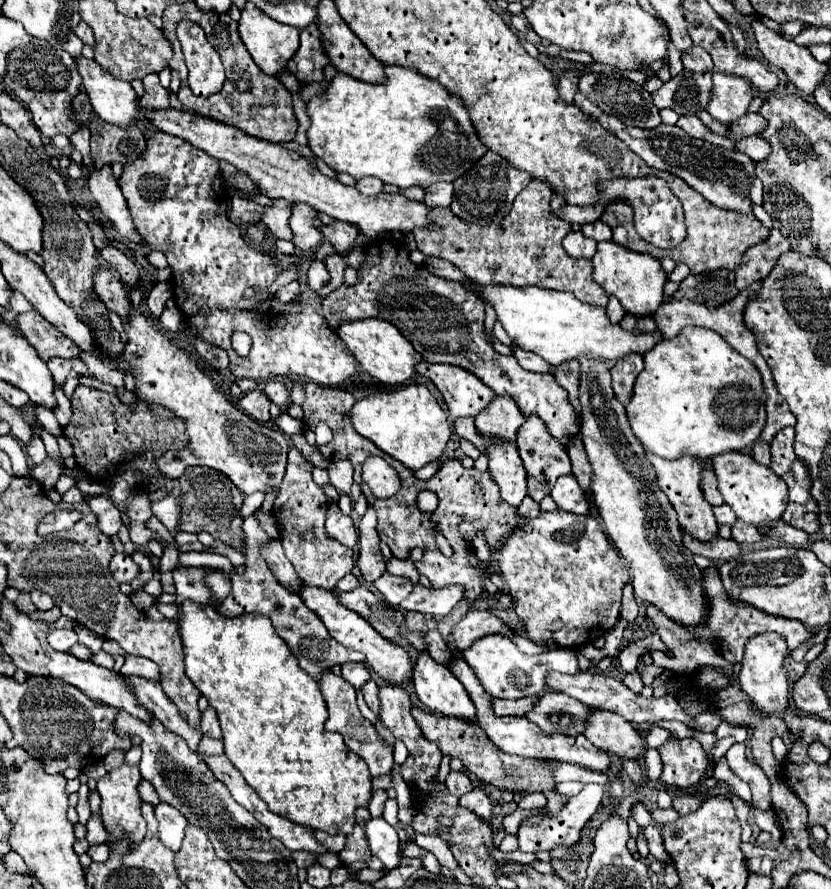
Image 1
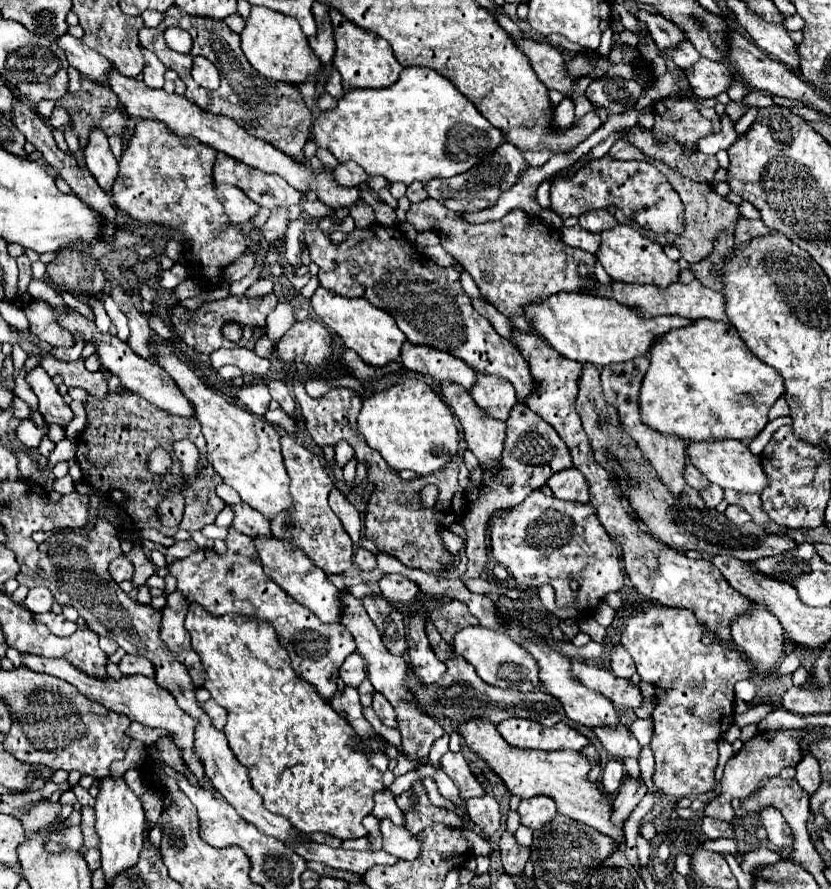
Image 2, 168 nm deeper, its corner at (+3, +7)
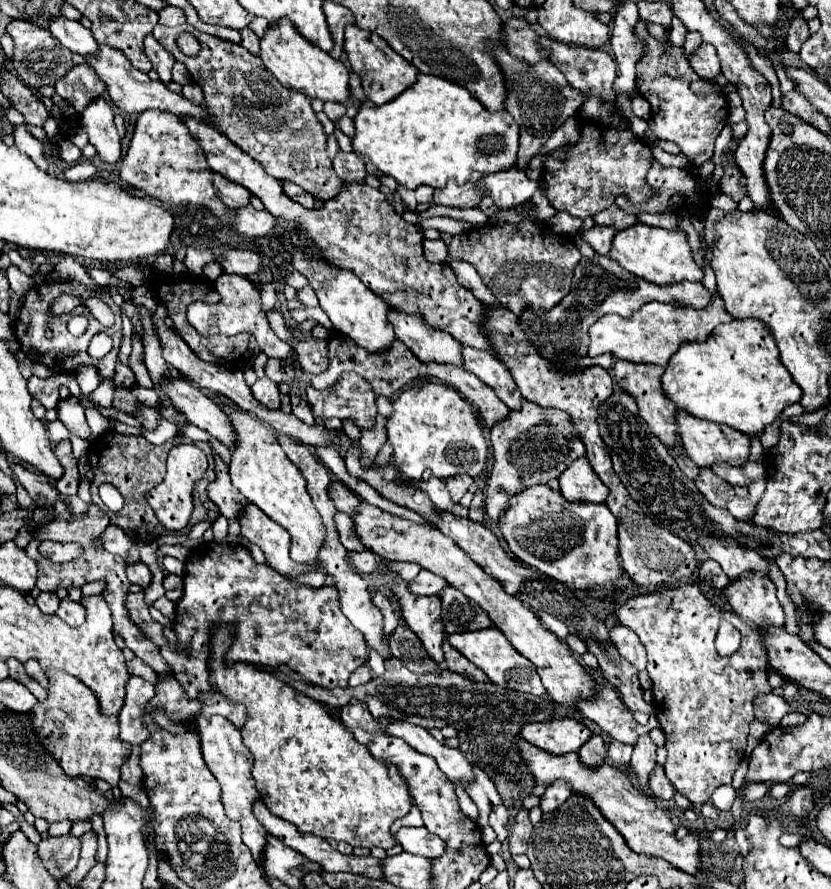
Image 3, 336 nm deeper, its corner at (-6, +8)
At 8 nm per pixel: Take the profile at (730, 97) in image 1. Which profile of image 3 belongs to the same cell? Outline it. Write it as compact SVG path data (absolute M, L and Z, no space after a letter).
M702 44L690 58L690 66L704 80L716 80L720 76L720 60L710 44Z

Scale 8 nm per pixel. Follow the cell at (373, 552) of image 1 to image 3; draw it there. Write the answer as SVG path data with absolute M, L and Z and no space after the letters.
M350 552L350 562L352 566L362 572L362 574L370 574L374 570L378 570L378 566L382 564L382 558L374 556L374 552Z

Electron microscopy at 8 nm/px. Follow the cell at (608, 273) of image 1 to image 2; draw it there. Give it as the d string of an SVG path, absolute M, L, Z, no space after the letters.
M617 225L615 229L609 229L609 231L603 231L601 233L601 247L597 251L597 259L601 261L601 265L605 267L605 271L609 273L611 279L615 281L623 281L623 283L653 283L653 285L659 285L659 287L665 287L665 285L671 285L673 281L679 279L679 263L671 261L665 253L663 253L663 247L657 243L657 241L651 241L649 237L643 237L639 231L631 229L629 225Z

